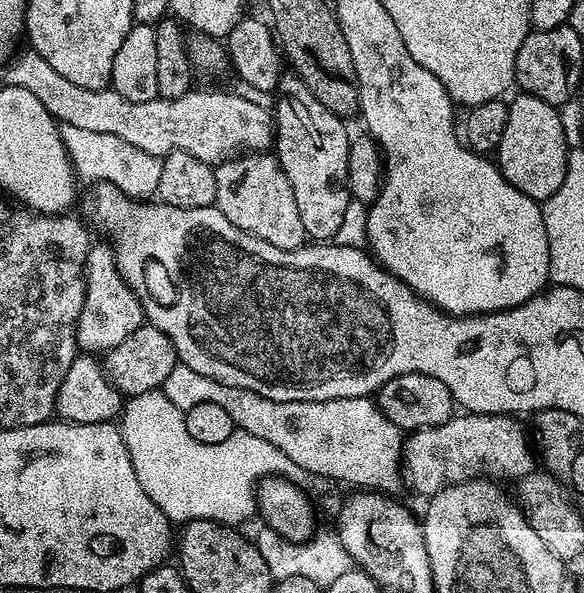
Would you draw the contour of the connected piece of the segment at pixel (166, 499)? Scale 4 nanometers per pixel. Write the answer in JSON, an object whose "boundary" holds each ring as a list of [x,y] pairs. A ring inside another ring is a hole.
{"boundary":[[[163,389],[131,395],[123,403],[118,425],[122,440],[126,444],[126,452],[138,476],[138,484],[142,484],[146,496],[150,496],[150,500],[158,504],[158,508],[173,524],[183,524],[194,518],[209,518],[211,522],[239,527],[239,522],[244,522],[251,514],[257,513],[256,488],[261,478],[279,476],[299,483],[300,477],[305,477],[306,474],[298,464],[294,464],[294,460],[290,460],[290,456],[286,456],[286,452],[274,448],[274,444],[246,430],[233,429],[232,434],[226,436],[226,440],[222,440],[222,444],[202,444],[194,440],[194,436],[186,432],[184,411],[170,404]]]}

